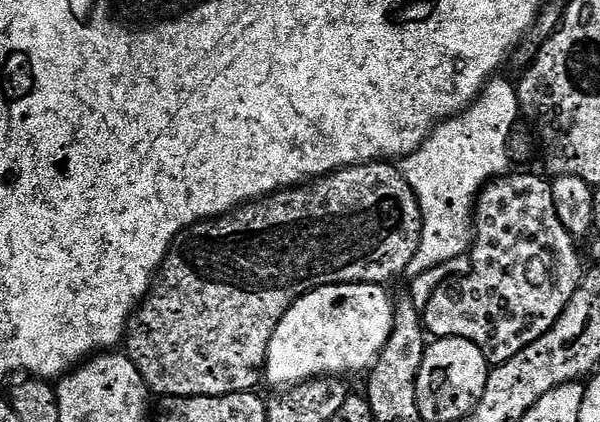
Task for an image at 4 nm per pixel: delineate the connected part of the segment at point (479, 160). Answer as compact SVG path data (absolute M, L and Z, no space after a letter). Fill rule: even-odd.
M511 97L511 107L507 111L499 111L499 115L488 115L483 123L475 123L475 131L467 135L463 127L451 127L447 131L447 143L455 143L447 155L433 155L433 140L426 139L419 150L412 156L413 167L417 170L417 177L410 184L412 193L416 195L417 214L423 218L423 232L419 251L406 269L406 274L423 275L442 263L451 263L468 254L473 242L473 212L475 200L479 192L488 183L506 176L513 160L511 153L503 155L503 135L511 135L520 122L518 98ZM495 119L499 119L499 127L495 127ZM499 135L499 139L495 139ZM499 143L499 147L495 147Z

